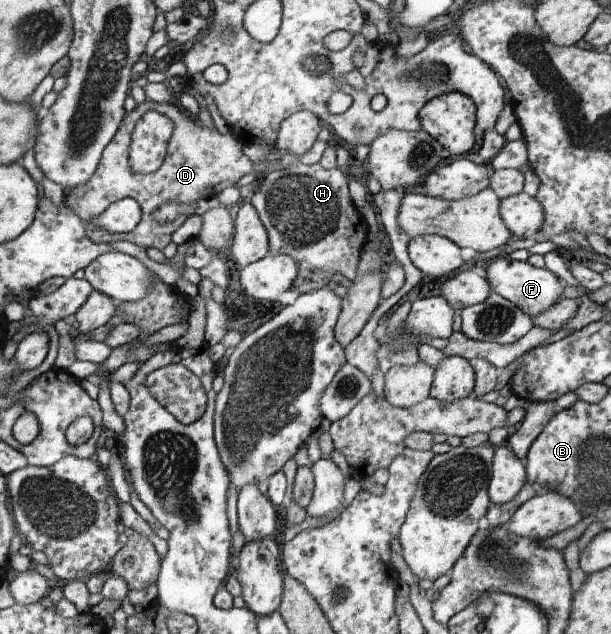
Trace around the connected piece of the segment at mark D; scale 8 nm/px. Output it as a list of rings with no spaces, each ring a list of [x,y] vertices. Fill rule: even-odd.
[[[150,100],[138,104],[138,107],[128,113],[119,132],[112,139],[111,144],[103,151],[99,168],[92,175],[88,183],[74,187],[65,195],[65,206],[74,211],[83,221],[88,221],[87,235],[92,241],[117,242],[126,240],[140,247],[157,248],[163,251],[172,243],[172,235],[180,229],[188,219],[188,215],[178,215],[168,223],[158,223],[155,213],[164,203],[180,203],[190,205],[198,203],[200,199],[210,199],[229,187],[236,187],[241,177],[248,173],[256,174],[256,165],[243,153],[242,144],[232,134],[222,134],[216,129],[211,129],[193,117],[187,111],[180,111],[176,104],[155,103]],[[148,111],[156,111],[166,115],[174,125],[162,166],[153,173],[135,173],[130,169],[127,154],[131,143],[131,135],[137,120]],[[122,198],[134,199],[141,208],[141,221],[134,231],[124,234],[106,233],[103,227],[97,228],[94,219],[102,211],[107,210],[112,203]]]

